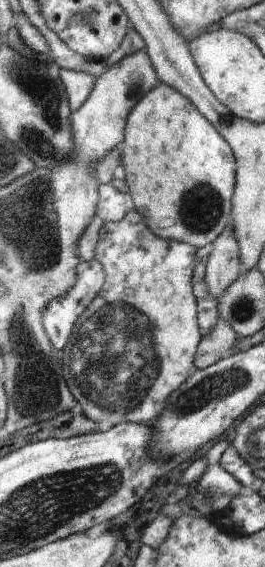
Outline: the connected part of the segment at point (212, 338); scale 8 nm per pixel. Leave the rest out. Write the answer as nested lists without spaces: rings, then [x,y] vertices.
[[[218,313],[218,320],[213,331],[203,337],[195,354],[194,366],[196,369],[208,368],[210,365],[216,364],[223,357],[223,353],[233,349],[233,345],[237,341],[235,332],[236,330],[231,329],[229,322],[226,322]]]

